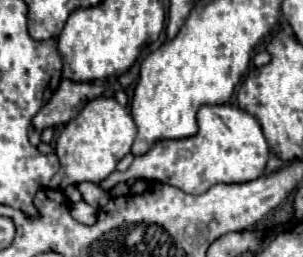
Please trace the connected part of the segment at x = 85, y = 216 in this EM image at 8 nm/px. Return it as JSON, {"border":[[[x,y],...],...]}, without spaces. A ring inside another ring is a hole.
{"border":[[[84,200],[72,204],[72,218],[78,220],[80,224],[86,224],[86,226],[92,226],[96,222],[96,208],[92,208],[90,204],[86,204]]]}

